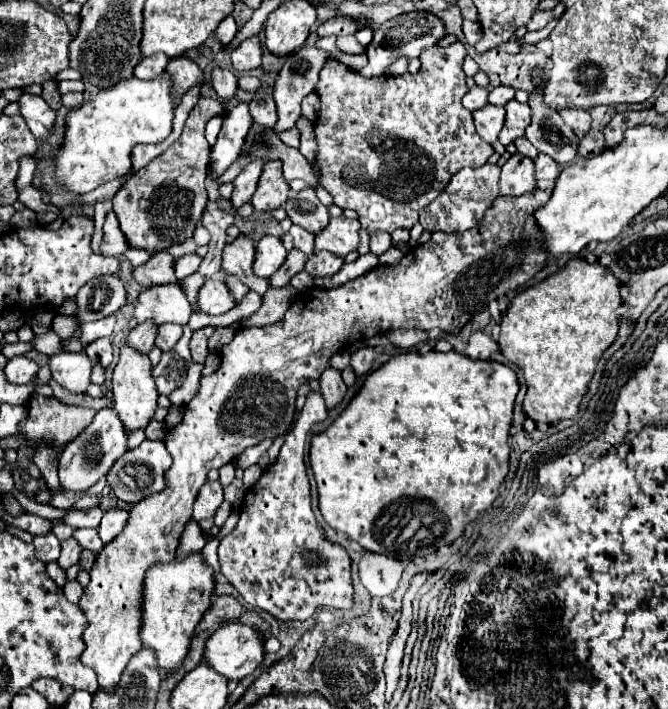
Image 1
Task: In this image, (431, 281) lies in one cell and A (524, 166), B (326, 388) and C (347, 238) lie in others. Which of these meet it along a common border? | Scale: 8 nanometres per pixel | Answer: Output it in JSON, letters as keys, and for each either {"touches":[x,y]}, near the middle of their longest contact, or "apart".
{"A":{"touches":[516,195]},"B":{"touches":[322,371]},"C":"apart"}

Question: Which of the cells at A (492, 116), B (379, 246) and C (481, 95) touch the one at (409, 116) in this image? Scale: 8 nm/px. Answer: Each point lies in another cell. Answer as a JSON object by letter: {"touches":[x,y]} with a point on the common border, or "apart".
{"A":{"touches":[477,131]},"B":{"touches":[380,230]},"C":{"touches":[463,104]}}

